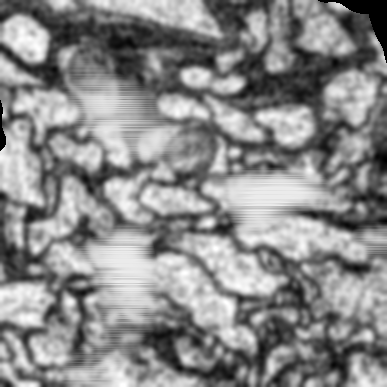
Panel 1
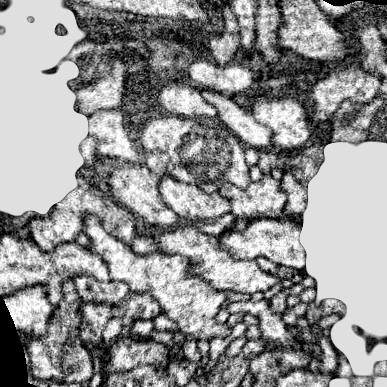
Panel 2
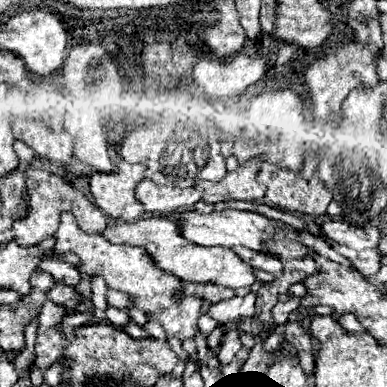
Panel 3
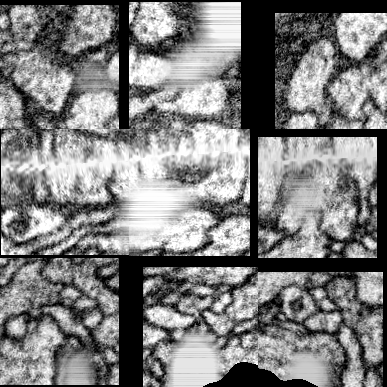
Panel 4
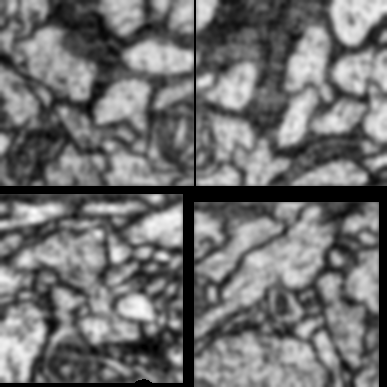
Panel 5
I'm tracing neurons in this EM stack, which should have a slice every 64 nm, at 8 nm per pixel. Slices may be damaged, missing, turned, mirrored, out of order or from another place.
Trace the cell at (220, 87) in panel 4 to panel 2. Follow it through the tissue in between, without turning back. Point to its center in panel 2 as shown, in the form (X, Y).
(179, 100)

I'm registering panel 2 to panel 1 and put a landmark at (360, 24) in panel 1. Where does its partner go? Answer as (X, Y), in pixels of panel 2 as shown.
(367, 31)

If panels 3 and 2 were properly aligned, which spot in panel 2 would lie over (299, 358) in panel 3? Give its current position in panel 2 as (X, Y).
(310, 362)

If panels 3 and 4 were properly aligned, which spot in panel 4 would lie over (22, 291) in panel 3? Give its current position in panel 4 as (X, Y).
(357, 303)

